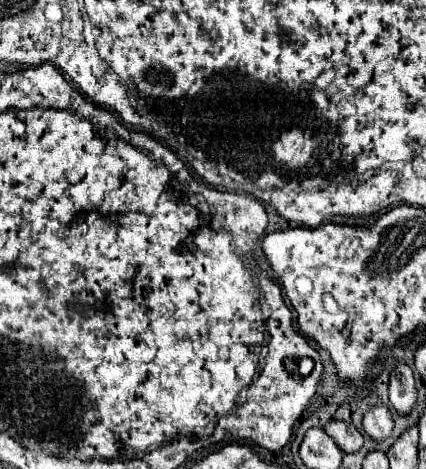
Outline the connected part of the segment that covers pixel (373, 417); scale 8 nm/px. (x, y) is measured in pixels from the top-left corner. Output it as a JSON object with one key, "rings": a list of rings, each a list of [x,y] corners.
{"rings":[[[378,404],[374,406],[362,420],[362,426],[364,426],[364,432],[376,440],[376,442],[384,442],[392,436],[392,428],[394,428],[394,422],[392,422],[392,414],[390,410],[384,406],[384,404]]]}

